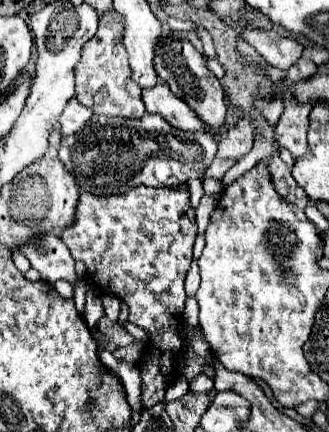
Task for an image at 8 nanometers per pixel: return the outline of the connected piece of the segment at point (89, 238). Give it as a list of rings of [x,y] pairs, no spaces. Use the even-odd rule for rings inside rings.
[[[137,186],[133,188],[131,192],[127,194],[119,194],[119,196],[95,196],[91,192],[81,192],[79,194],[79,204],[77,204],[77,212],[75,212],[75,222],[65,228],[61,232],[61,240],[65,242],[65,246],[71,250],[71,256],[75,260],[81,260],[85,262],[87,266],[87,278],[89,282],[103,294],[113,294],[117,296],[121,302],[125,300],[125,304],[129,306],[129,322],[143,328],[147,334],[149,334],[149,348],[153,352],[149,352],[141,362],[139,362],[139,370],[141,370],[141,404],[143,408],[151,408],[159,402],[163,402],[165,398],[165,390],[167,386],[175,380],[175,368],[179,364],[179,360],[183,358],[183,348],[185,348],[185,338],[181,336],[181,330],[183,330],[183,308],[185,308],[185,274],[191,266],[191,258],[193,258],[193,242],[195,242],[195,236],[197,236],[197,224],[195,224],[195,208],[191,208],[189,204],[189,192],[187,190],[181,190],[181,188],[147,188],[147,186]]]

